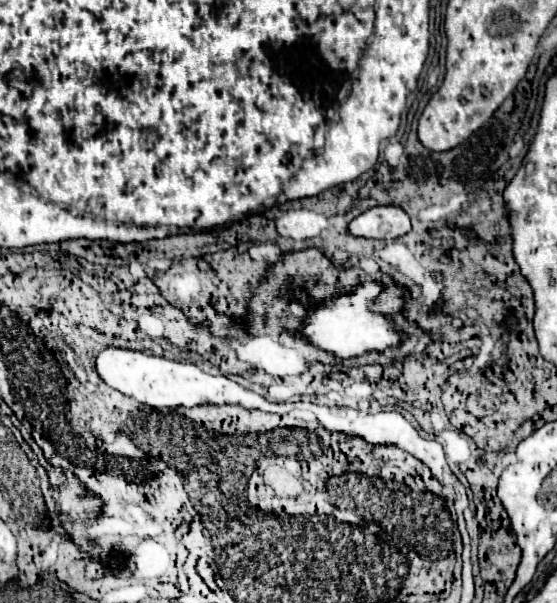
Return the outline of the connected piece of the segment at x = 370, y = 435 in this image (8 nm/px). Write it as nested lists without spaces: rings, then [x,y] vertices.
[[[322,406],[322,426],[328,428],[328,430],[338,430],[338,432],[348,432],[348,434],[354,434],[354,436],[362,436],[370,444],[380,444],[380,442],[396,444],[402,450],[406,450],[408,454],[412,454],[414,458],[422,460],[442,484],[458,486],[456,476],[448,468],[442,444],[436,442],[436,440],[422,438],[416,432],[416,428],[400,412],[376,412],[376,414],[370,414],[370,412],[348,412],[348,410],[352,410],[352,408],[326,408],[326,406]]]

